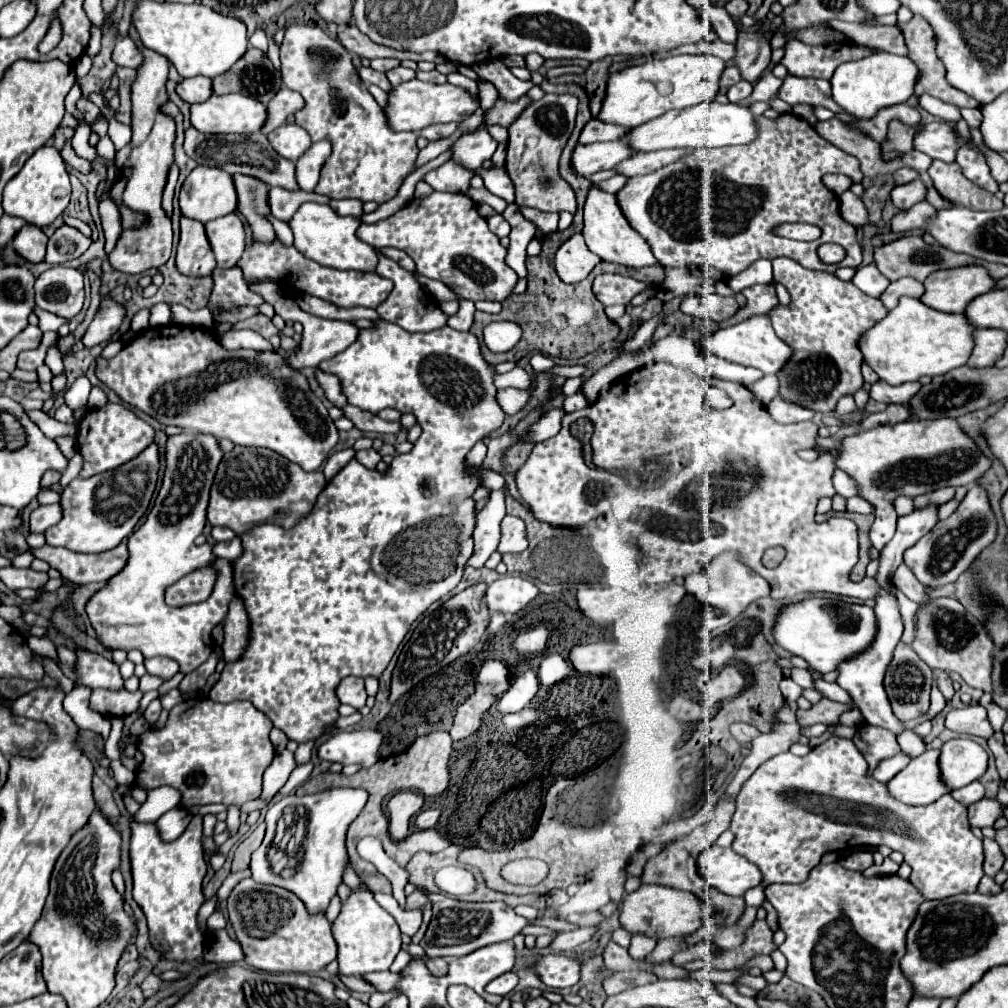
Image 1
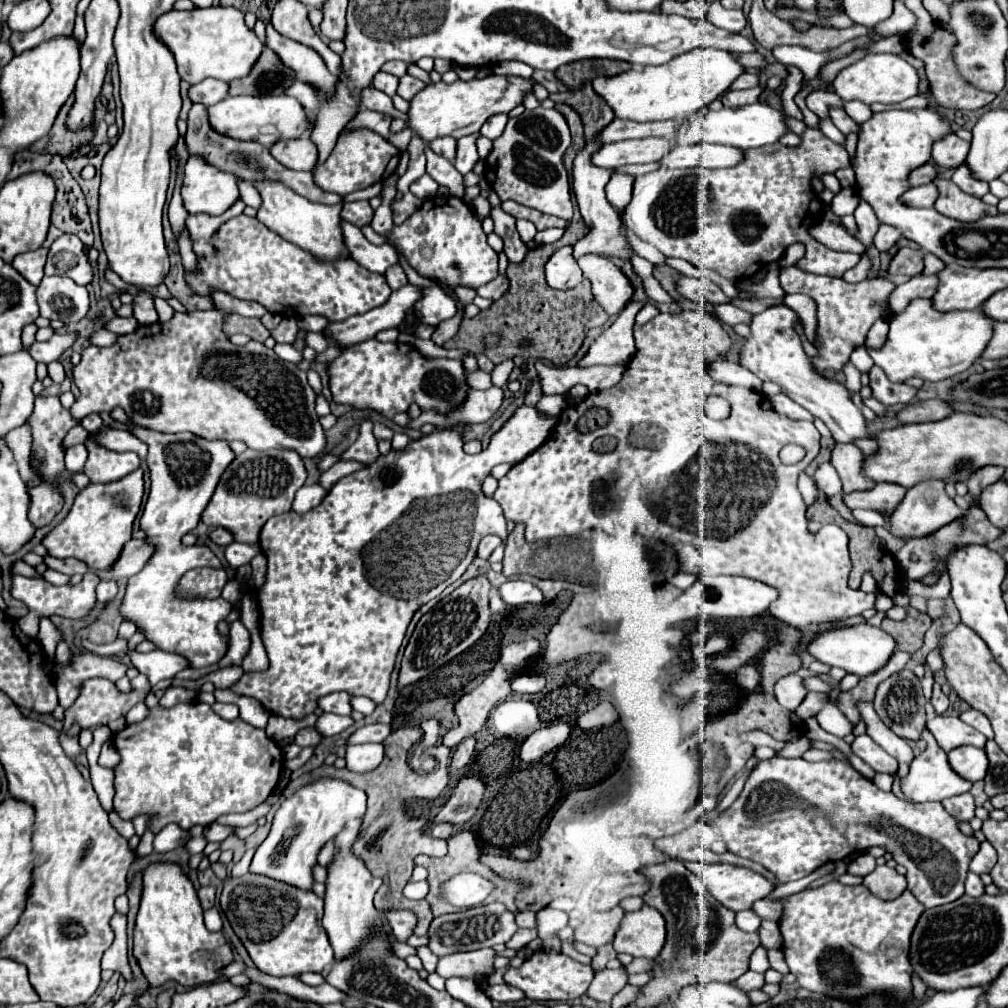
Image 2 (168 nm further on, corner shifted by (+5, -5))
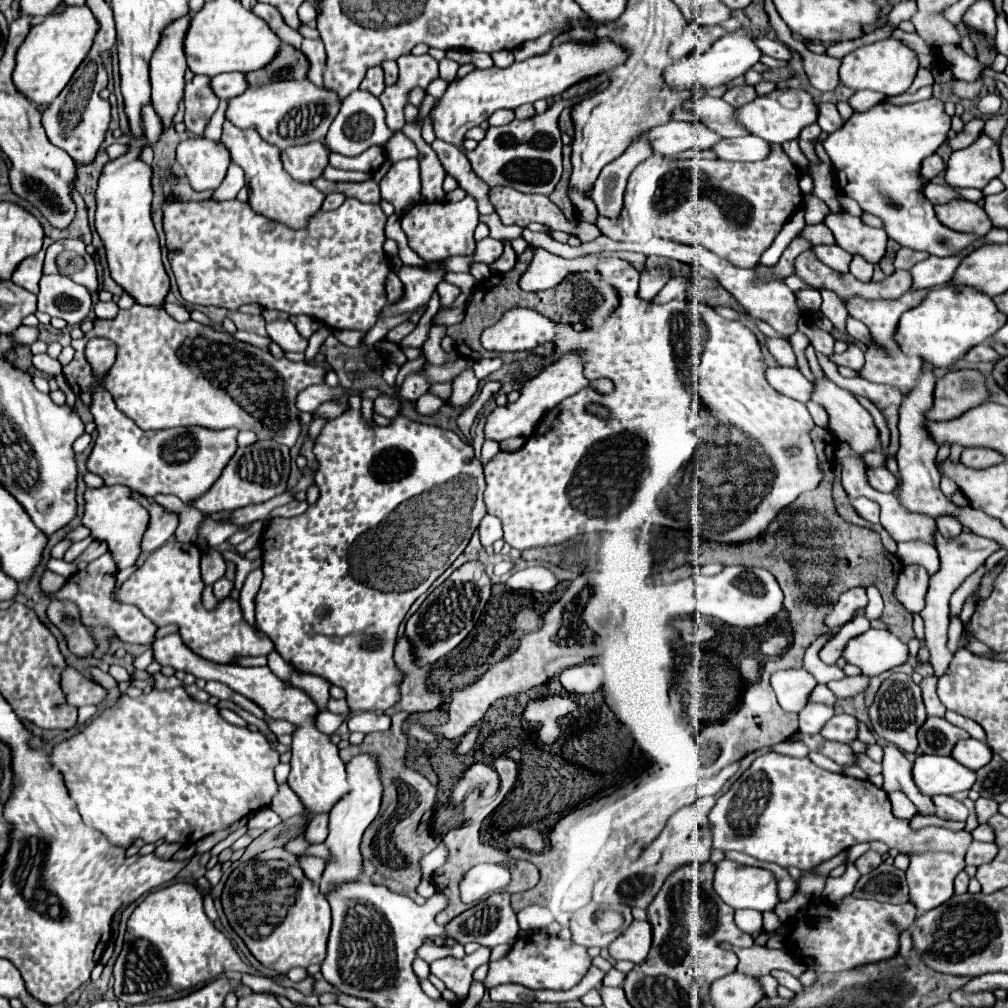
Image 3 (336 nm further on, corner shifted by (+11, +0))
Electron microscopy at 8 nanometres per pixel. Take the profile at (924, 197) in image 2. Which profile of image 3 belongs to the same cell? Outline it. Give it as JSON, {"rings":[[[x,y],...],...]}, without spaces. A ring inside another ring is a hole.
{"rings":[[[929,182],[929,184],[923,188],[923,194],[925,194],[925,198],[927,198],[929,202],[933,202],[933,204],[945,204],[945,202],[949,202],[949,200],[953,200],[953,198],[959,196],[953,188],[949,188],[949,186],[939,186],[939,184],[933,184],[933,182]]]}

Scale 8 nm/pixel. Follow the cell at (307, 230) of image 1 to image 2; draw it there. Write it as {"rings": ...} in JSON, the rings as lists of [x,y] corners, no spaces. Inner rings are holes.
{"rings":[[[251,181],[253,187],[261,195],[261,207],[257,209],[257,219],[267,225],[271,231],[279,233],[287,241],[299,245],[301,249],[315,253],[321,259],[337,259],[337,257],[347,257],[349,251],[343,243],[341,237],[341,205],[323,205],[323,203],[313,203],[307,197],[297,195],[293,189],[279,181]]]}

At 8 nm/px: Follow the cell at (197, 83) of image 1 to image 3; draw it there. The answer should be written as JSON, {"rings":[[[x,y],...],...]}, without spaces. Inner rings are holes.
{"rings":[[[227,72],[227,74],[217,74],[211,78],[209,82],[213,94],[219,100],[227,100],[233,96],[239,96],[241,92],[245,92],[247,82],[245,82],[245,74],[241,72]]]}

